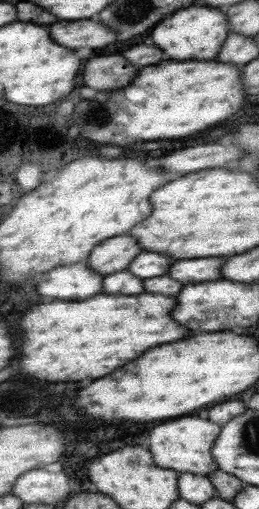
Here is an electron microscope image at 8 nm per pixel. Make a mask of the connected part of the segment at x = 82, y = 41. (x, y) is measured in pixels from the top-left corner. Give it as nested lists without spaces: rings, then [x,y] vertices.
[[[58,21],[50,27],[50,33],[54,33],[58,45],[66,45],[68,49],[96,49],[116,41],[116,33],[96,21]]]

